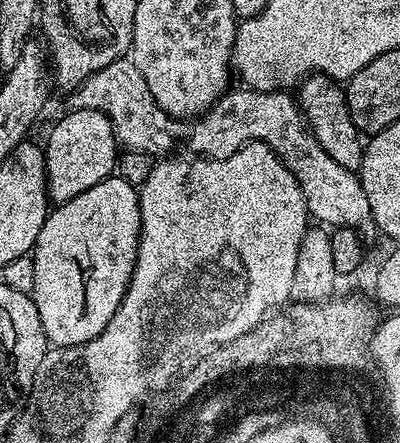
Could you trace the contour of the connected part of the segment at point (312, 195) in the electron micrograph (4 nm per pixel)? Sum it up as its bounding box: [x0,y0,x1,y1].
[69,56,376,240]

